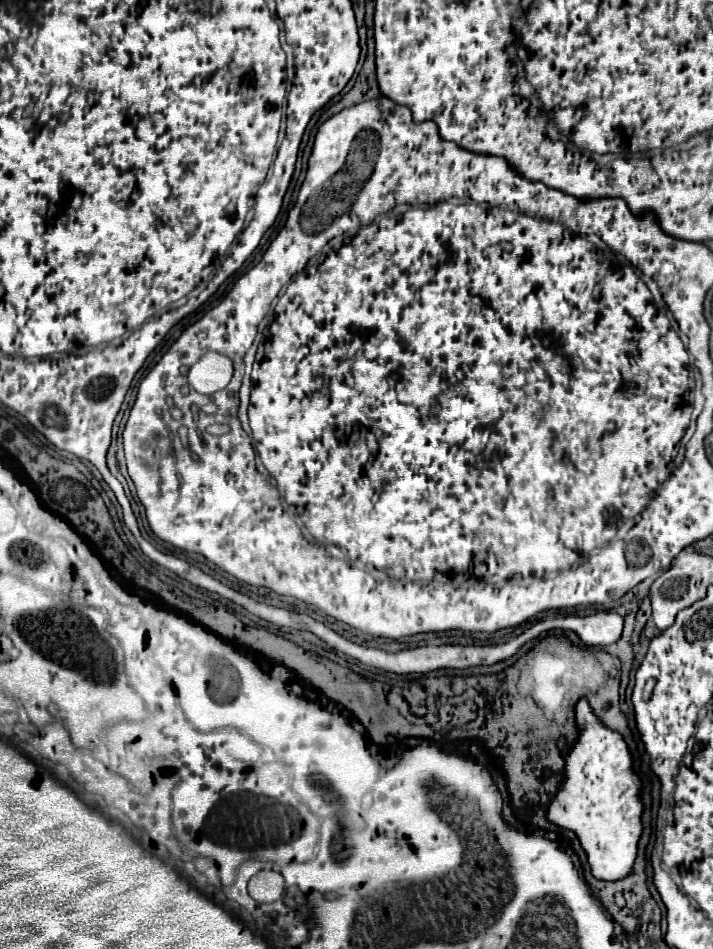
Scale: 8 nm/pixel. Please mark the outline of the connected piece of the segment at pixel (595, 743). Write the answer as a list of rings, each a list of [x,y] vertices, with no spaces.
[[[587,698],[575,706],[575,724],[579,736],[565,754],[565,776],[557,796],[549,802],[547,820],[563,830],[577,834],[597,880],[617,882],[633,874],[637,846],[643,834],[643,780],[633,770],[633,754],[617,730],[607,728],[595,716]]]

